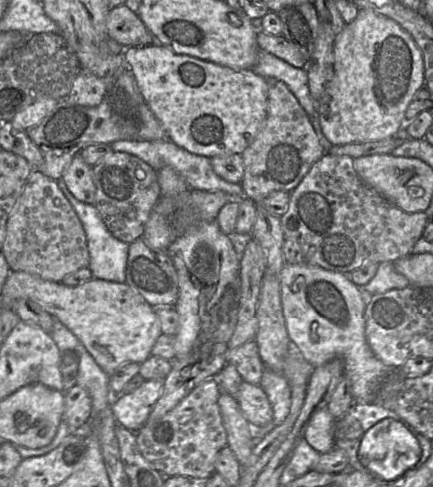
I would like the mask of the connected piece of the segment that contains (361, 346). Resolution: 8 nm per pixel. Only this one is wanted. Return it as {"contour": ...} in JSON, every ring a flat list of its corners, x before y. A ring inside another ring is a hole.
{"contour":[[303,262,299,264,285,263,279,274,279,280,280,280,282,312,285,319,287,334,291,342,291,345,295,349,297,349,303,355,305,360,309,362,311,365,313,365,314,368,322,366,323,364,331,361,334,358,341,358,344,362,344,369,345,369,344,378,347,378,350,382,351,394,354,398,355,403,376,402,378,398,378,392,383,382,387,379,387,377,389,376,392,370,398,370,399,368,390,368,388,365,384,364,379,358,376,357,376,355,374,354,374,352,372,351,372,349,370,348,367,342,366,335,365,335,365,325,366,325,365,309,366,309,367,296,363,292,362,288,355,285,349,278,349,275,339,273,339,272,329,271,319,266,310,266],[298,276,301,276,304,278,304,286,300,291,294,292,292,289,292,286]]}

